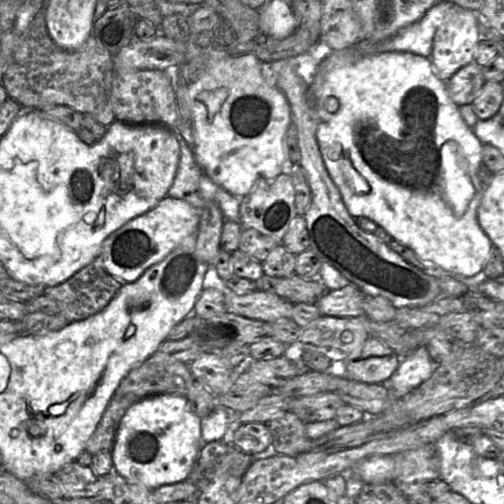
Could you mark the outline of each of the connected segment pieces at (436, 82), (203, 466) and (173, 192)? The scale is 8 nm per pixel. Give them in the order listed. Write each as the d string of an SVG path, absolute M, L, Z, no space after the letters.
M351 48L330 50L319 65L322 82L315 96L319 123L316 138L327 171L339 189L349 214L364 216L386 229L394 239L410 247L422 260L430 261L455 275L474 277L482 275L492 248L492 242L478 221L478 208L483 186L479 180L483 144L464 121L459 106L451 99L447 85L435 75L430 58L410 52L382 52L369 56L356 55Z
M221 441L201 444L200 454L187 480L202 493L217 473L225 473L241 480L256 461L278 455L273 448L252 454Z
M178 137L180 148L179 163L168 195L181 199L197 209L210 203L220 208L225 220L239 222L240 198L231 195L215 184L198 165L192 149L181 137Z

